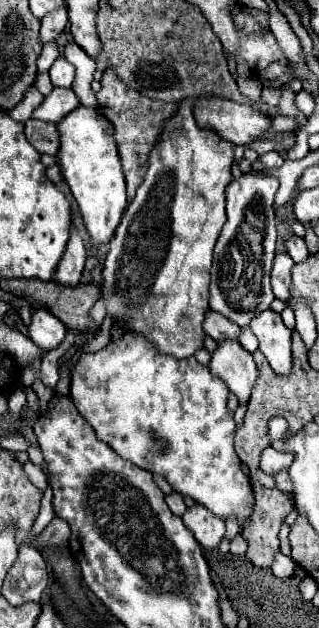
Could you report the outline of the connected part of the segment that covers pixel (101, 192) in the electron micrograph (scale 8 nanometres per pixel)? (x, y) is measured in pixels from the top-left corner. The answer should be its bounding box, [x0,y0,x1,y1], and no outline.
[58,105,126,245]

